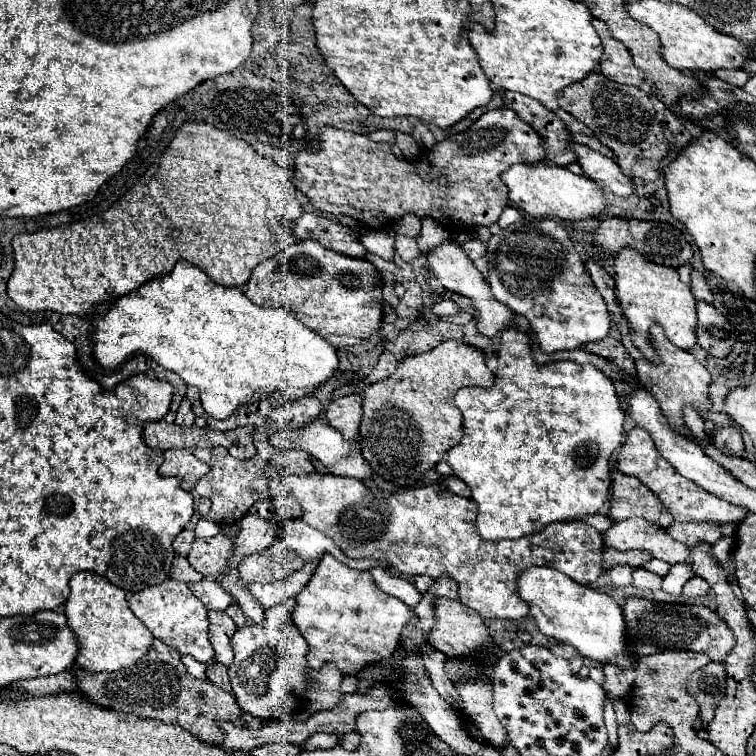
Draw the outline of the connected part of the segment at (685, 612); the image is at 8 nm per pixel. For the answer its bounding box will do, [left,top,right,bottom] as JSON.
[623,598,735,662]

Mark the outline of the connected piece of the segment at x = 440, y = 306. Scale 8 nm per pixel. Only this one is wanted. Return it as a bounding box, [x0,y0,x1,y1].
[431,300,459,316]

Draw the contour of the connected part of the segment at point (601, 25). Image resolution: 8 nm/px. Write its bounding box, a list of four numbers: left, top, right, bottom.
[591,18,643,86]

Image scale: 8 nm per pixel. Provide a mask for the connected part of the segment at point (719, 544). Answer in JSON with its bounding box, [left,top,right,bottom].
[713,536,735,564]

